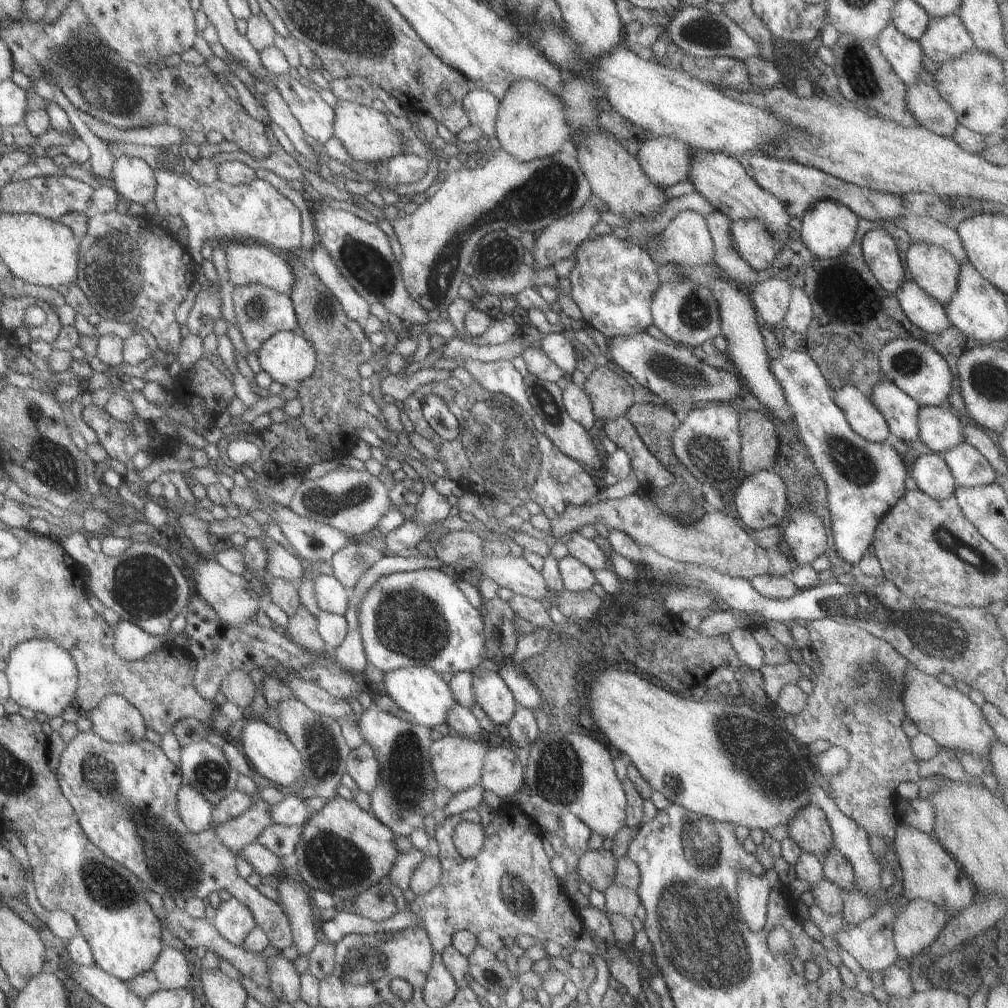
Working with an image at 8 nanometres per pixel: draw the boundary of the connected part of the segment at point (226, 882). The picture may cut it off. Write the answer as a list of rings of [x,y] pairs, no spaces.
[[[79,731],[68,742],[59,759],[60,764],[55,774],[59,790],[70,802],[87,840],[98,851],[124,866],[163,898],[168,895],[174,899],[181,897],[185,901],[193,897],[206,900],[210,893],[226,890],[232,898],[250,910],[256,925],[268,936],[270,944],[276,950],[281,952],[293,944],[291,927],[285,912],[276,902],[260,894],[256,887],[249,886],[235,872],[236,855],[232,855],[218,841],[210,828],[195,834],[185,830],[176,809],[177,795],[183,786],[183,779],[177,766],[164,755],[160,746],[149,742],[145,737],[138,741],[114,743],[103,740],[93,731]]]

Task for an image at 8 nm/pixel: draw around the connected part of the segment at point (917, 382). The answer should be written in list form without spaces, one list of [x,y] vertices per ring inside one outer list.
[[[910,336],[892,339],[881,348],[879,363],[883,378],[914,398],[920,407],[947,405],[952,392],[952,374],[948,362],[929,344]]]

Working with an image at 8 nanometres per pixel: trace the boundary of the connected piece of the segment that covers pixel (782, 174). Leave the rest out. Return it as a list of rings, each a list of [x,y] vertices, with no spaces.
[[[748,154],[748,161],[754,172],[752,178],[758,183],[760,188],[767,190],[780,201],[780,204],[786,209],[786,212],[795,218],[804,216],[804,212],[820,202],[820,200],[834,200],[841,202],[853,210],[858,218],[868,220],[896,220],[906,214],[906,208],[902,204],[902,198],[896,193],[887,193],[884,191],[875,191],[866,187],[861,187],[826,174],[824,171],[802,166],[797,162],[787,160],[778,160],[770,157],[768,154]]]

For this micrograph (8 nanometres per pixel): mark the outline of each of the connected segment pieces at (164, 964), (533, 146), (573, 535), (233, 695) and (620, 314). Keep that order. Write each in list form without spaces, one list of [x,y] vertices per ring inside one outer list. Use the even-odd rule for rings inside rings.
[[[164,946],[151,972],[159,983],[159,989],[186,989],[191,980],[190,968],[182,952]]]
[[[530,80],[515,83],[499,101],[495,135],[500,149],[519,162],[544,159],[557,154],[572,134],[566,123],[561,99]]]
[[[576,531],[566,534],[568,540],[565,541],[568,555],[576,558],[592,571],[595,569],[610,568],[610,559],[606,554],[592,541],[579,535]]]
[[[234,670],[223,677],[219,693],[238,707],[250,707],[255,700],[255,685],[248,674]]]
[[[601,235],[593,239],[588,238],[573,257],[576,258],[576,265],[567,277],[572,284],[569,296],[578,306],[588,326],[594,327],[608,339],[615,335],[646,332],[646,327],[653,324],[650,315],[652,294],[661,284],[656,273],[659,266],[649,258],[646,250],[626,239],[616,239],[613,235]]]

